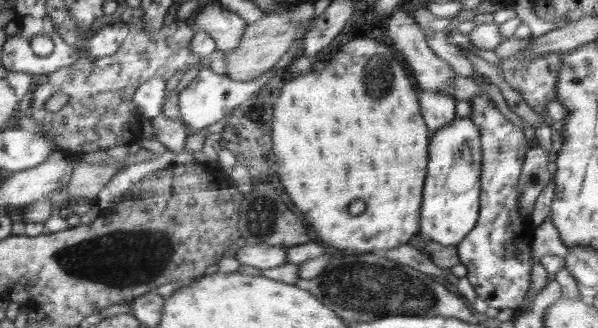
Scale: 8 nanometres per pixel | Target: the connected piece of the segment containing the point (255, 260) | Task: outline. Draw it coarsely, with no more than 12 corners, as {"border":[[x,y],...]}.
{"border":[[240,243],[236,260],[254,272],[286,264],[284,247]]}

